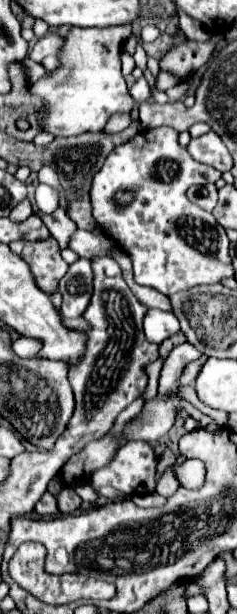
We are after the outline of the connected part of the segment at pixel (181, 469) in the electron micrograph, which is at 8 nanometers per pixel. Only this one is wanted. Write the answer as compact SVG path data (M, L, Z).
M186 460L178 466L174 466L176 480L186 490L200 490L206 478L206 468L200 460Z

